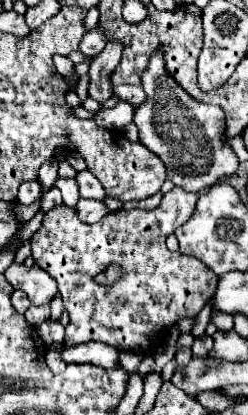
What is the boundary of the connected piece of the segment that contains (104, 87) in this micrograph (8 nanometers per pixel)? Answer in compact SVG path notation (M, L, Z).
M107 43L105 49L91 63L89 95L99 103L105 103L113 95L110 75L119 65L122 51L123 43Z

